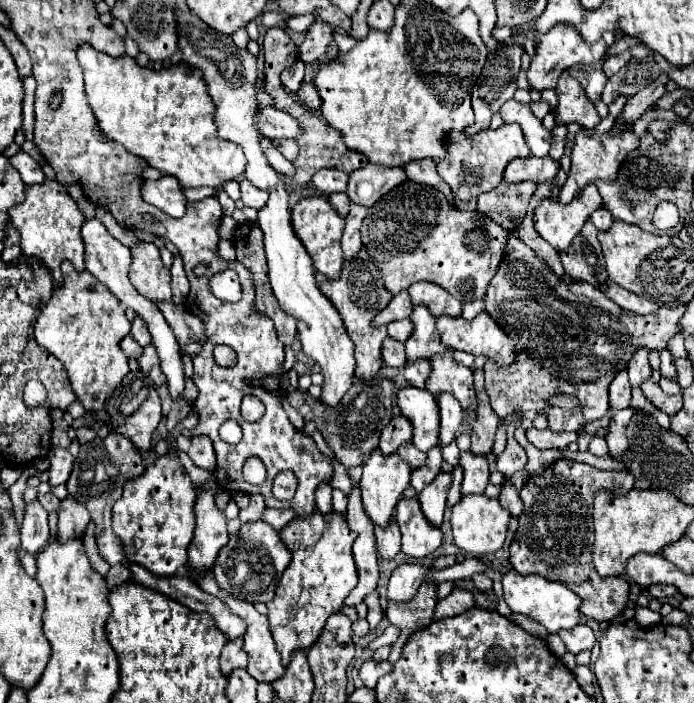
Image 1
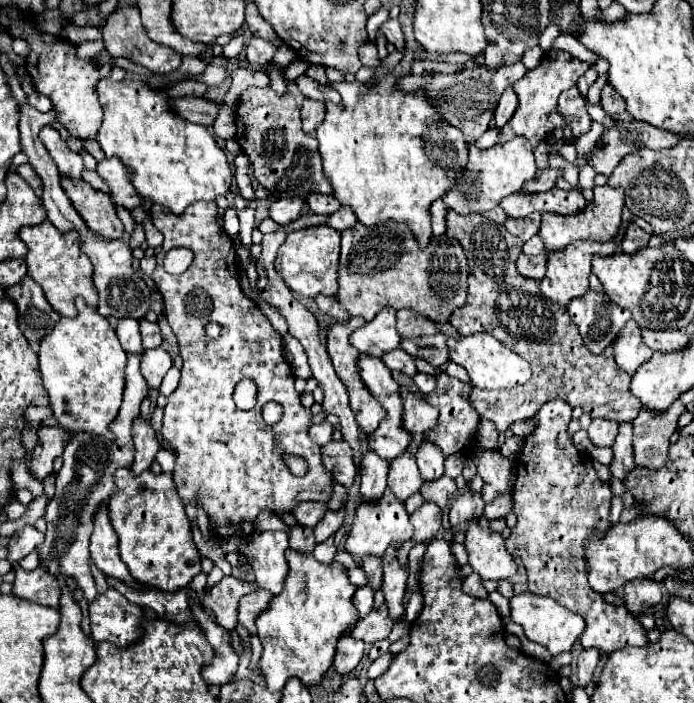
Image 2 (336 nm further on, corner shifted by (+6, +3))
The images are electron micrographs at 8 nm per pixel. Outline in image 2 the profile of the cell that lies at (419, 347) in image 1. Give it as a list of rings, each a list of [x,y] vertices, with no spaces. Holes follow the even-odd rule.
[[[406,389],[400,391],[400,397],[402,397],[402,429],[406,429],[412,435],[406,451],[414,455],[418,451],[418,445],[422,445],[424,441],[424,433],[434,429],[438,421],[438,409],[428,405],[426,399],[408,393]]]

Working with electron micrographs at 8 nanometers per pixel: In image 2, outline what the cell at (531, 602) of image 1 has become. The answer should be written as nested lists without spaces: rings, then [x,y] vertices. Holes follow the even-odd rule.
[[[520,593],[520,595],[514,595],[510,599],[510,619],[514,623],[522,625],[524,635],[530,641],[546,647],[552,655],[558,655],[562,651],[570,651],[574,641],[582,635],[584,625],[586,625],[584,619],[578,613],[564,609],[562,605],[558,605],[550,597],[538,597],[538,595],[532,595],[532,593]]]

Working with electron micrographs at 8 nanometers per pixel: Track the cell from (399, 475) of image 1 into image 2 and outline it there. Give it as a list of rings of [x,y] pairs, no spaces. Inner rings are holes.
[[[386,489],[378,503],[360,503],[358,505],[356,517],[354,517],[354,523],[352,523],[352,529],[350,529],[350,535],[344,543],[344,547],[354,557],[366,557],[366,555],[382,557],[390,545],[394,545],[398,549],[402,543],[410,541],[412,533],[414,533],[414,527],[410,525],[404,503],[400,503],[394,497],[394,493],[390,493],[390,489]]]

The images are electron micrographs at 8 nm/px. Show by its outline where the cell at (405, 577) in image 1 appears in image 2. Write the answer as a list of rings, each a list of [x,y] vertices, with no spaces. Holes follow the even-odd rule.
[[[382,605],[378,611],[372,611],[364,619],[358,621],[358,625],[352,631],[352,637],[364,641],[366,645],[374,645],[376,641],[386,639],[392,627],[394,627],[394,621],[390,621],[388,609],[386,605]]]

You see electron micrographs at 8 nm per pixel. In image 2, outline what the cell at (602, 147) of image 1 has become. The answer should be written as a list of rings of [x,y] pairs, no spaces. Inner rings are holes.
[[[604,185],[604,187],[594,187],[594,203],[586,205],[586,209],[580,211],[578,215],[562,217],[562,215],[554,215],[554,213],[542,213],[542,223],[540,223],[538,235],[544,241],[544,253],[550,255],[554,251],[562,251],[578,239],[598,241],[598,243],[614,239],[616,233],[618,233],[618,227],[620,227],[622,207],[624,207],[622,189],[614,189],[610,185]]]

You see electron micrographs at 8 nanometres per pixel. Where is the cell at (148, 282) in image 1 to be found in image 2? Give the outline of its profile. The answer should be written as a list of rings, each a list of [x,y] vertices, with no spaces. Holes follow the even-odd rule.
[[[60,175],[60,185],[64,187],[66,195],[72,199],[78,213],[84,217],[88,229],[96,235],[104,235],[110,239],[122,237],[124,225],[116,215],[116,205],[112,203],[108,193],[102,193],[90,187],[84,179],[70,181],[70,177]]]

